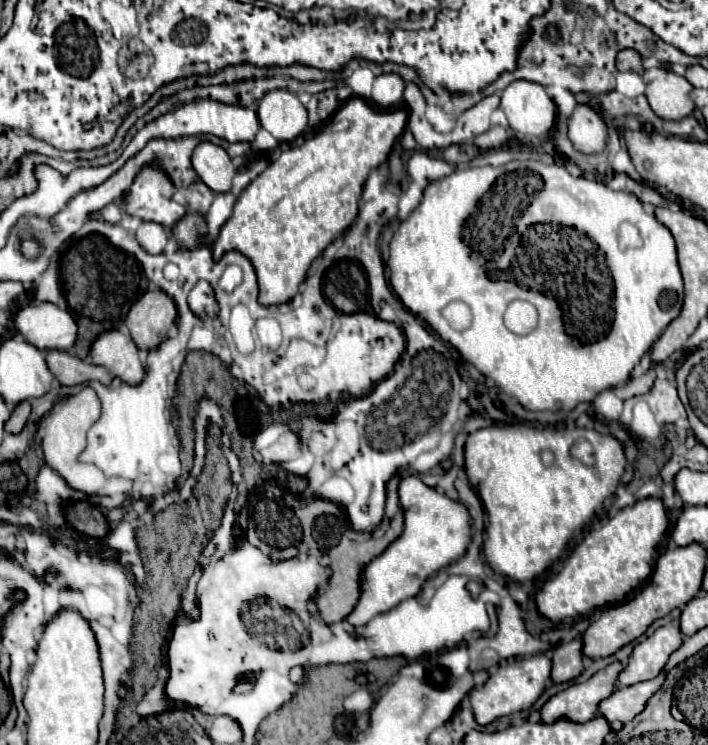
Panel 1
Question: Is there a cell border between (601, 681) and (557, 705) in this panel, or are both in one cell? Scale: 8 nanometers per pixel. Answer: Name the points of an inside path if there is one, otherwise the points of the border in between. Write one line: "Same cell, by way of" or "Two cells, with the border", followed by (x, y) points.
Same cell, by way of (570, 693)

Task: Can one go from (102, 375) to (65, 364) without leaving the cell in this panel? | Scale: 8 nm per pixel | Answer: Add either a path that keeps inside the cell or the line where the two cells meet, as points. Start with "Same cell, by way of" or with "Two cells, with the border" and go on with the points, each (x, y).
Same cell, by way of (83, 369)

